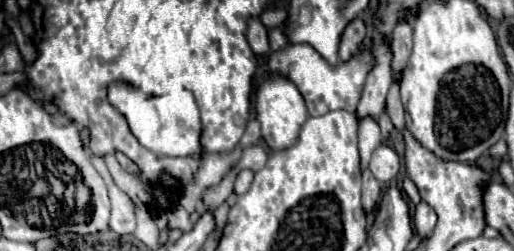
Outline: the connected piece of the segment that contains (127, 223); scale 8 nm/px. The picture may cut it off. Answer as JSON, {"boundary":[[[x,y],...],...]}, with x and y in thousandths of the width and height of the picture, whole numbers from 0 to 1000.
{"boundary":[[[228,753],[212,761],[216,777],[216,912],[232,936],[263,920],[263,849],[251,817],[251,785]]]}

